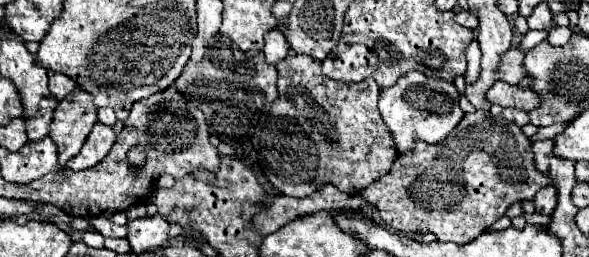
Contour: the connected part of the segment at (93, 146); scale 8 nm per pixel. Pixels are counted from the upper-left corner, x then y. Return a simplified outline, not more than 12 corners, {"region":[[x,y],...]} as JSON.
{"region":[[96,122],[68,168],[86,170],[104,160],[116,140],[110,126]]}

